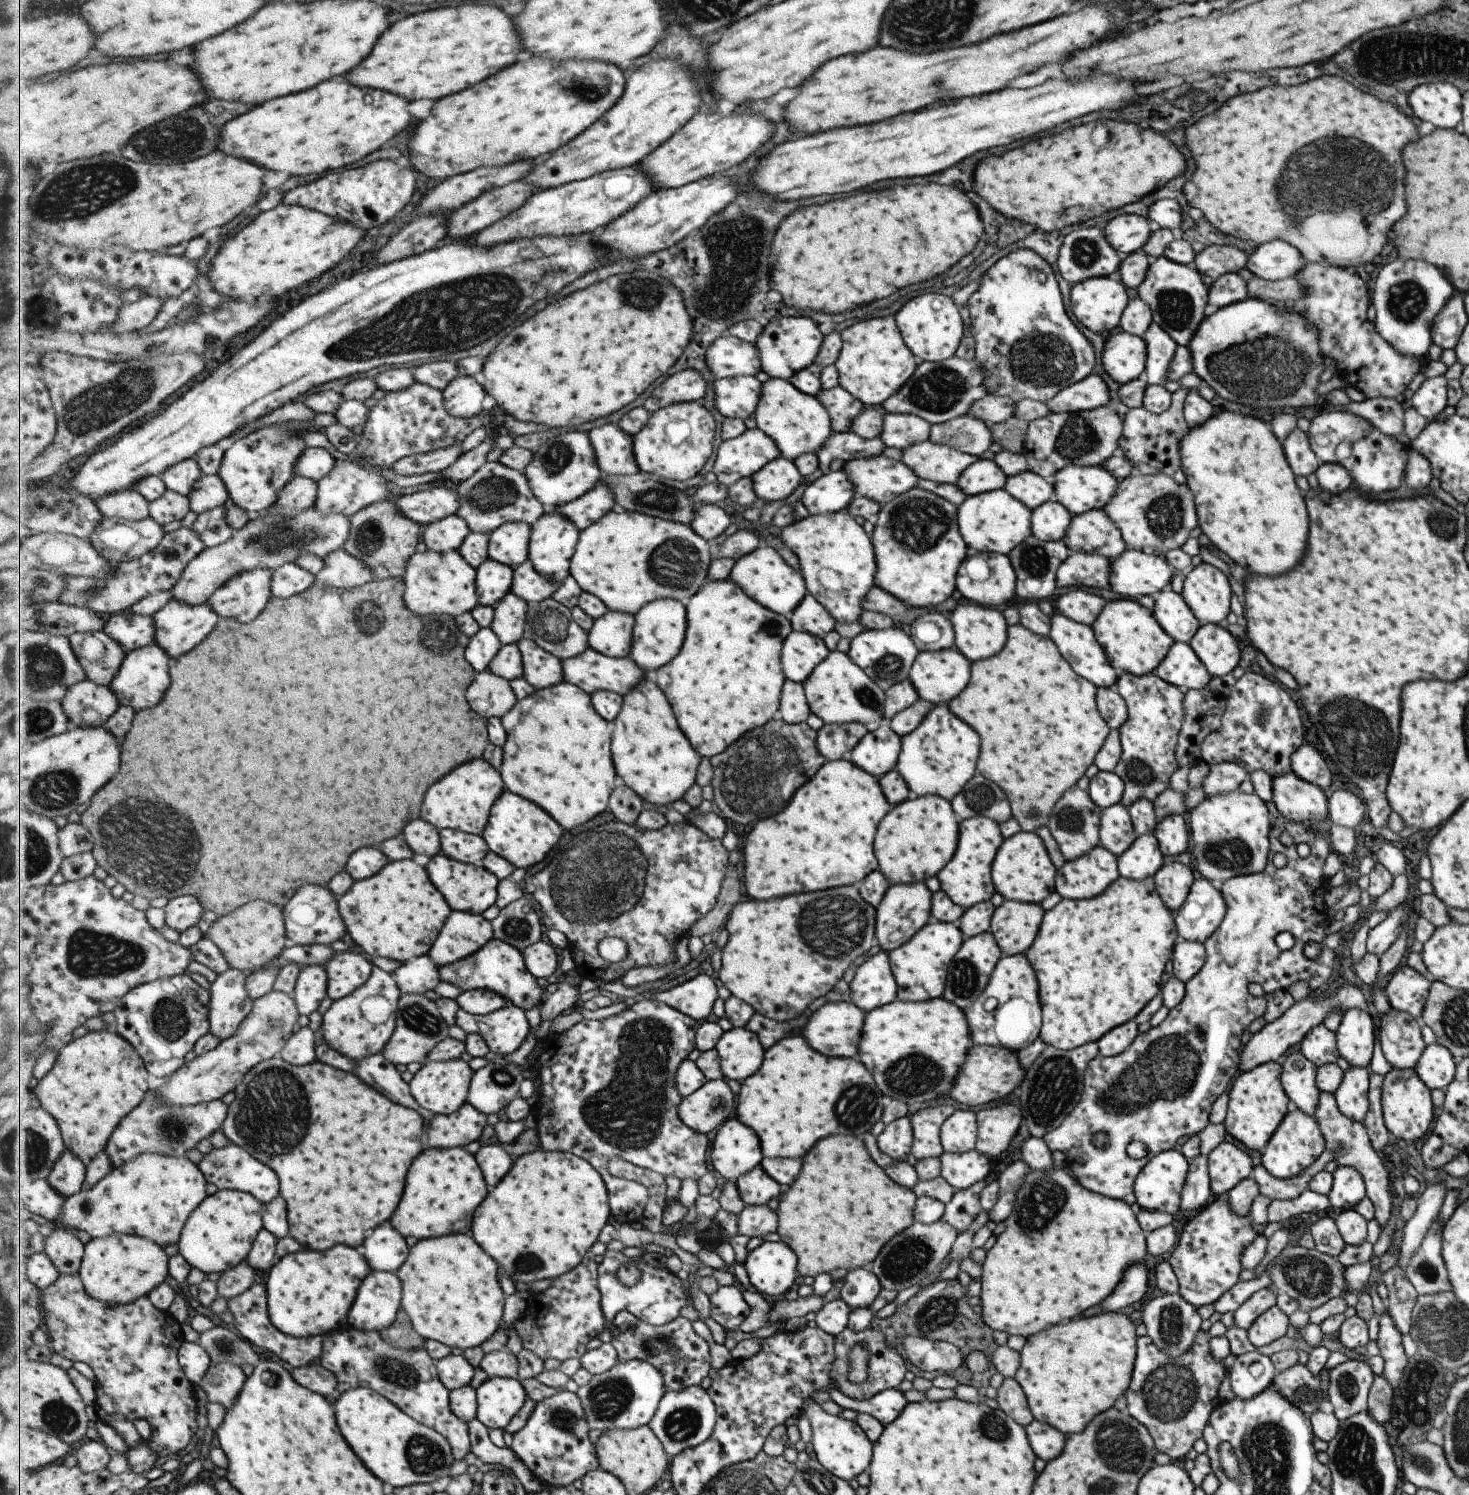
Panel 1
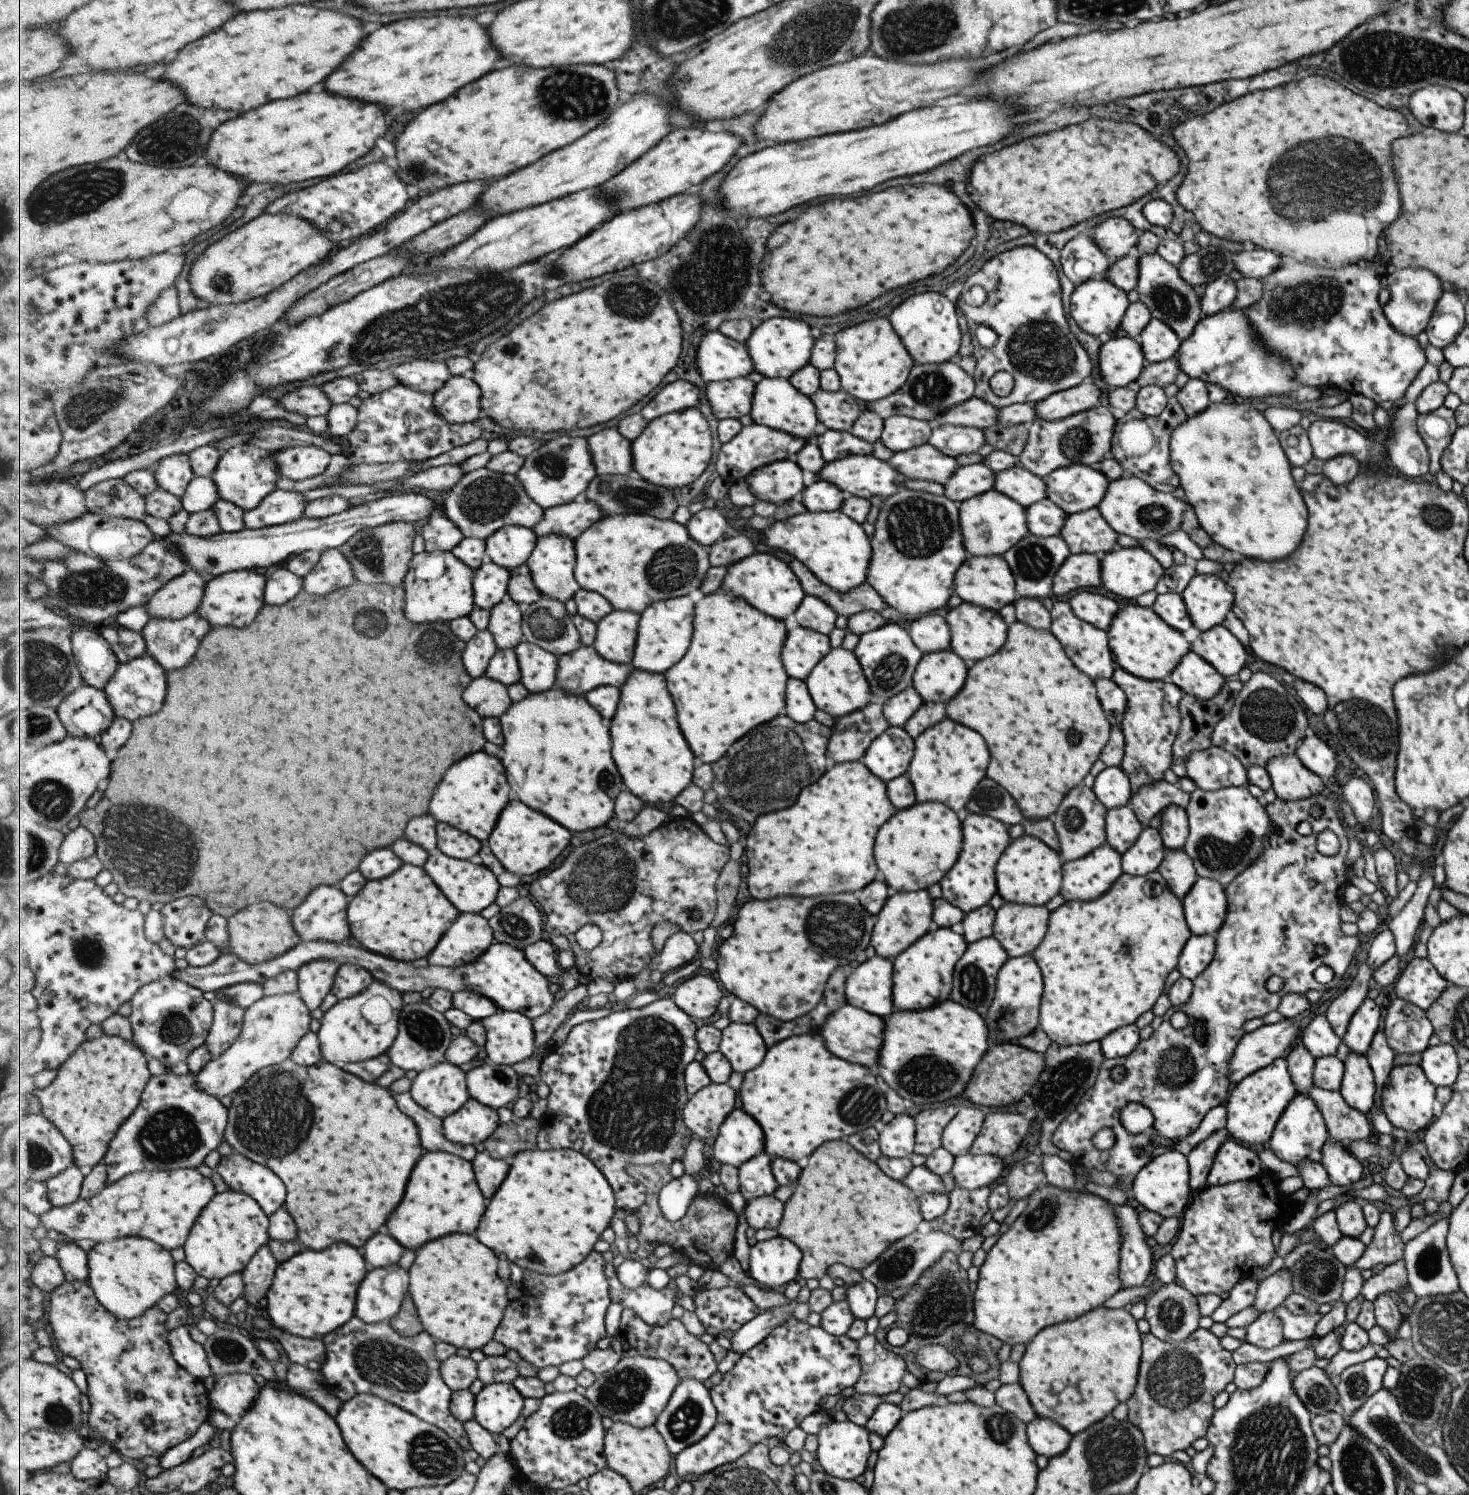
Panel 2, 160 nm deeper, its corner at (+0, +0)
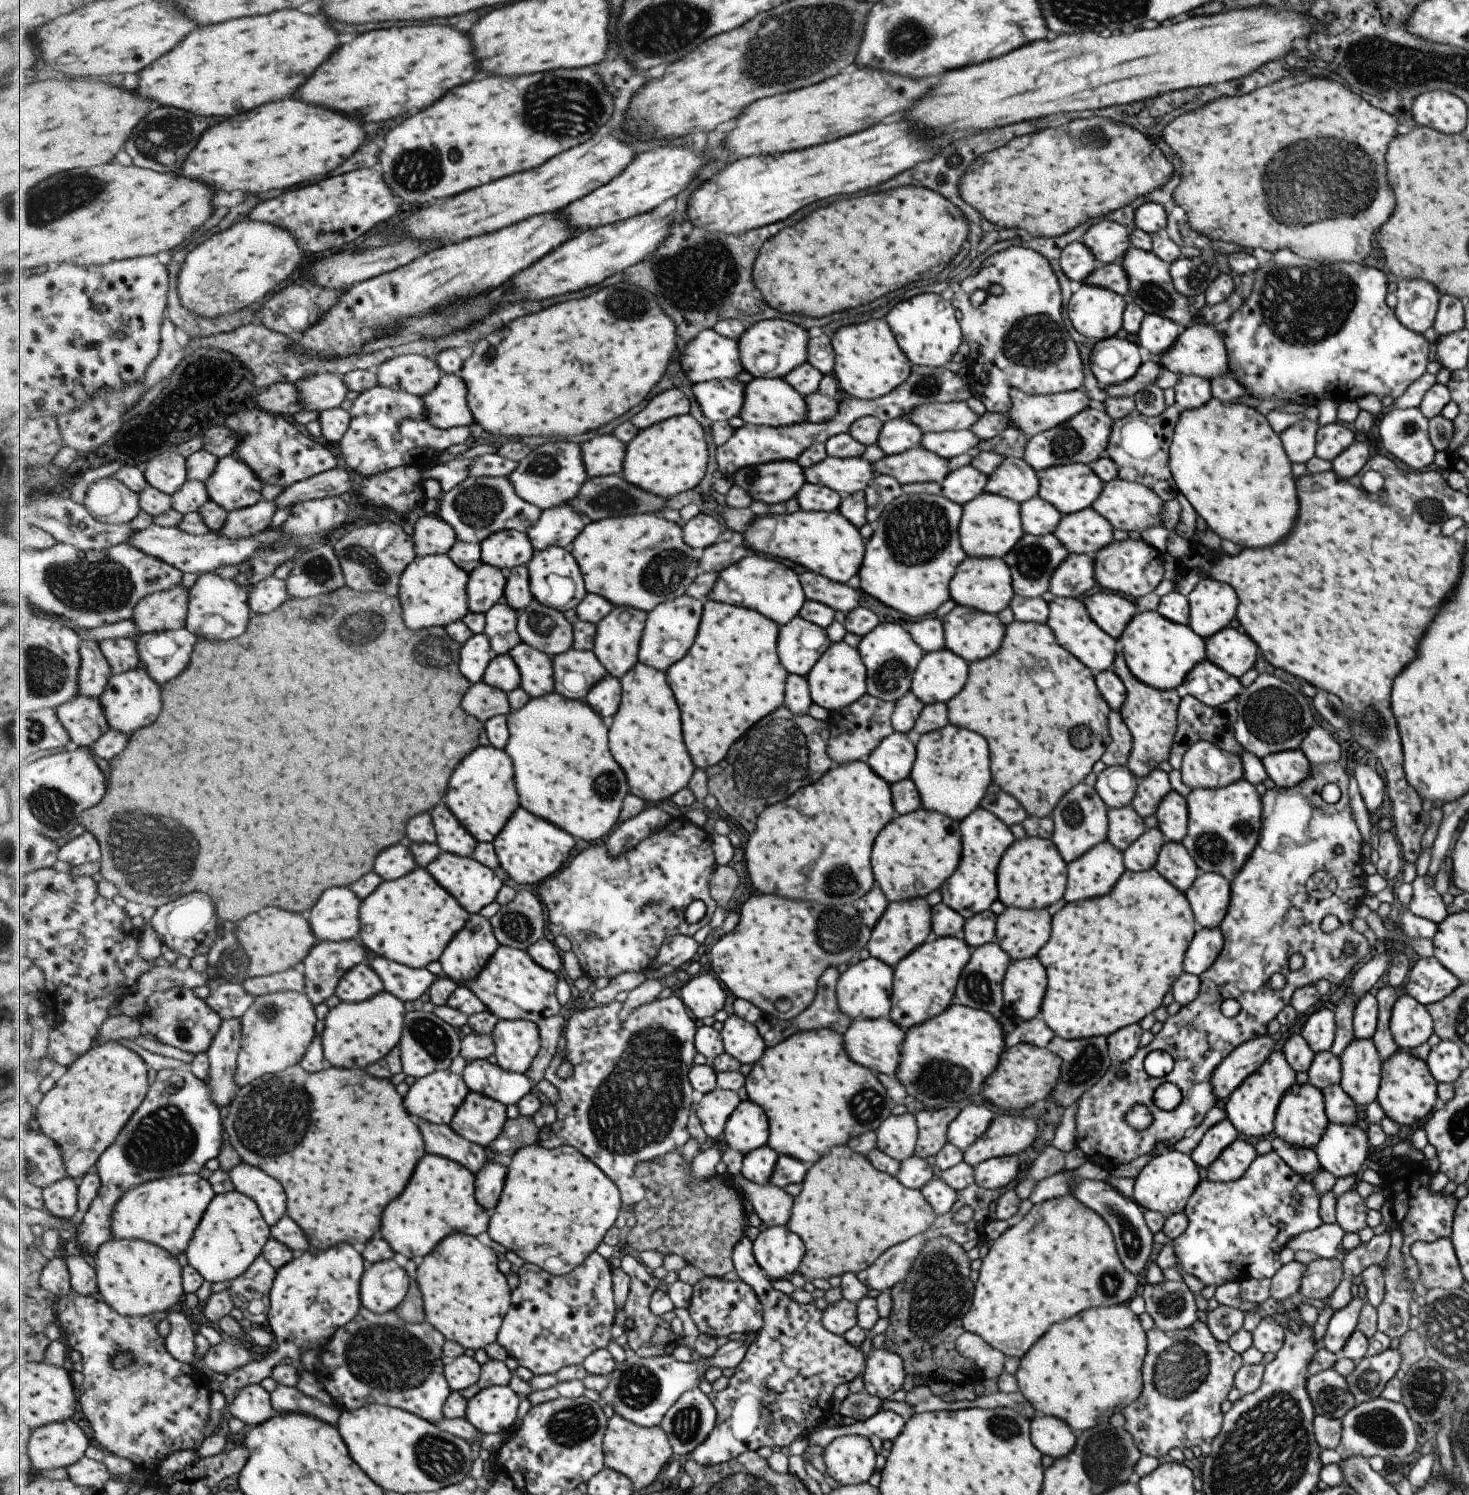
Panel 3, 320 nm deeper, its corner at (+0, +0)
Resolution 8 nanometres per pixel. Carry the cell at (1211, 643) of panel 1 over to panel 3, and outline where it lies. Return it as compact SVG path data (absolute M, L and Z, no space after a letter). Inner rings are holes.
M1234 626L1221 628L1204 639L1205 659L1222 672L1239 679L1255 664L1257 646L1245 634L1239 634Z

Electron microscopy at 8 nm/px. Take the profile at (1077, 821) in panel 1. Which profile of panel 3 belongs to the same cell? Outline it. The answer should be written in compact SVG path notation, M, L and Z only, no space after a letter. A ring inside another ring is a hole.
M1083 781L1061 796L1050 818L1053 824L1051 843L1063 861L1069 863L1082 856L1091 847L1106 841L1107 812L1108 809L1099 799L1094 788L1087 786Z

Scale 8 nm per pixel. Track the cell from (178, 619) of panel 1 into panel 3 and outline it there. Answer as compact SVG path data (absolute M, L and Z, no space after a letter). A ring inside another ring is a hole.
M187 626L178 630L149 632L138 638L139 655L157 684L177 678L191 662L200 637Z

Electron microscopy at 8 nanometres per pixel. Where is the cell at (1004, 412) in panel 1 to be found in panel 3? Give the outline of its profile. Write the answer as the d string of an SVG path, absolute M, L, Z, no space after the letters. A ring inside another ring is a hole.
M963 401L919 404L905 418L923 433L970 430L979 420Z

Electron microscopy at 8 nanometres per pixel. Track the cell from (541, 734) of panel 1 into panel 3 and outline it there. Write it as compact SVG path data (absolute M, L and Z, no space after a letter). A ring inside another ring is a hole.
M557 691L531 698L529 703L508 715L509 741L505 748L516 768L516 786L522 808L551 821L572 836L593 842L606 842L619 828L619 814L630 794L628 776L613 757L609 745L609 726L585 701L563 697Z

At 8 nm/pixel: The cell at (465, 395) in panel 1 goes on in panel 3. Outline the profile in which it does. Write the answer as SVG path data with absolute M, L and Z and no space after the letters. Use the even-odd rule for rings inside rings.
M447 374L439 386L425 395L429 421L437 428L450 430L470 426L476 420L469 408L469 386L463 377Z

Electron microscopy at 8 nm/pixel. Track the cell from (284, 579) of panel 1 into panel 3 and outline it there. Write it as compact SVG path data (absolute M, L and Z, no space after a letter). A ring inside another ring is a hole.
M273 576L253 586L250 590L252 595L249 596L253 615L274 612L288 602L290 597L287 588L287 579L279 580Z

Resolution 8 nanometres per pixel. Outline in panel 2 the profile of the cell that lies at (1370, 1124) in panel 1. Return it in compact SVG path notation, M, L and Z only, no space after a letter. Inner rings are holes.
M1382 1020L1379 1028L1372 1036L1370 1047L1364 1055L1371 1067L1376 1086L1373 1105L1379 1105L1380 1090L1383 1084L1385 1084L1387 1075L1392 1067L1391 1062L1393 1062L1393 1057L1395 1056L1393 1050L1388 1047L1384 1030L1382 1029Z

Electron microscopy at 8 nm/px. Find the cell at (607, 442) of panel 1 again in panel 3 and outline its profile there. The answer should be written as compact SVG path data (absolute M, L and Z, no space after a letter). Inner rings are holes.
M614 433L602 434L595 440L581 443L589 477L623 475L628 446Z

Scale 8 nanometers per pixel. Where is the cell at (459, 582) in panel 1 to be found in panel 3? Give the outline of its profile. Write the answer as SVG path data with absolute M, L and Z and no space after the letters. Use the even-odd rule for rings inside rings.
M448 554L417 556L400 582L400 598L404 609L405 624L413 630L419 628L445 627L464 620L470 613L469 578Z

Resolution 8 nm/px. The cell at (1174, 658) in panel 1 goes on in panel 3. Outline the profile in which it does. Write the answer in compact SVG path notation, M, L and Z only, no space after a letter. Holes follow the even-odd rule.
M1204 659L1202 662L1199 662L1199 664L1195 664L1195 666L1185 674L1185 679L1175 690L1180 698L1189 695L1198 702L1201 702L1204 706L1214 708L1220 707L1221 704L1230 702L1232 699L1236 699L1242 691L1242 687L1237 678L1222 672L1221 668L1217 668L1217 666L1214 666L1211 662Z

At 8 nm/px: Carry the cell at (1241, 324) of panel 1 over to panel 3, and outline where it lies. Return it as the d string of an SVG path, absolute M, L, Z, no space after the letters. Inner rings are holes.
M1199 322L1195 326L1190 326L1177 336L1171 348L1162 354L1163 358L1159 363L1173 374L1199 376L1205 380L1211 380L1215 376L1232 376L1221 328L1222 326L1213 327L1211 324L1199 324Z

